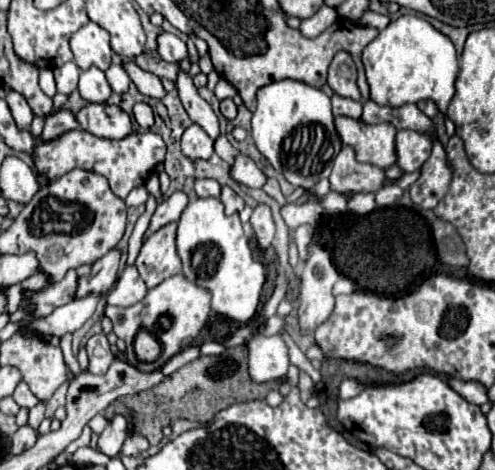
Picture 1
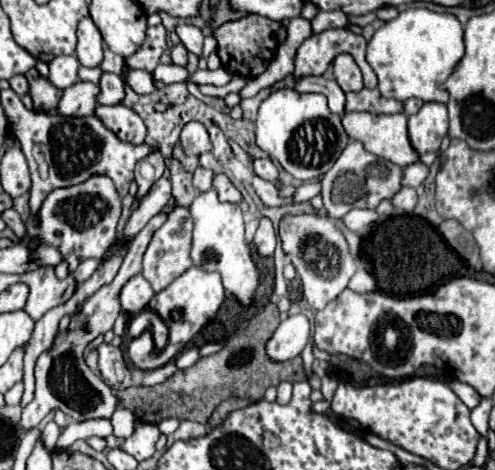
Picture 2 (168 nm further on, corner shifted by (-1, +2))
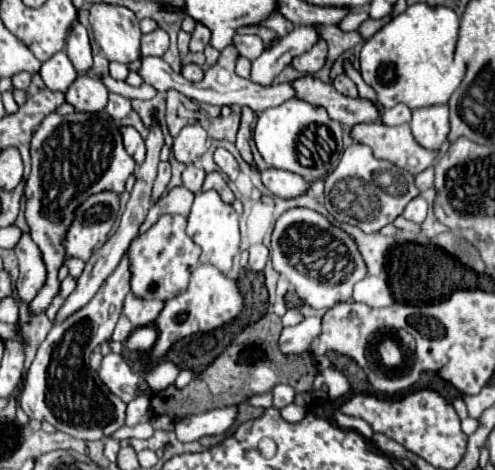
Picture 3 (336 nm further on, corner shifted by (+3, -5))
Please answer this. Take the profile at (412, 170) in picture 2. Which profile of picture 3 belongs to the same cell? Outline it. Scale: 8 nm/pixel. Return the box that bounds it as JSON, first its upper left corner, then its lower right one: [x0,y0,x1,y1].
[415,167,433,193]

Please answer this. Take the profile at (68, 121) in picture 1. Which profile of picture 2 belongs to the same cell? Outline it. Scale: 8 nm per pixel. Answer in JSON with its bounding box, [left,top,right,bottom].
[59,82,97,116]

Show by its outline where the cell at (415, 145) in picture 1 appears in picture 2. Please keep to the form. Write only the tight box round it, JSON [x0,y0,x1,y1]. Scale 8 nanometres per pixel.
[409,102,449,154]

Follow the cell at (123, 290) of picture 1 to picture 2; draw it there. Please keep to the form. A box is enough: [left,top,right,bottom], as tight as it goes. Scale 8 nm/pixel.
[121,276,155,314]

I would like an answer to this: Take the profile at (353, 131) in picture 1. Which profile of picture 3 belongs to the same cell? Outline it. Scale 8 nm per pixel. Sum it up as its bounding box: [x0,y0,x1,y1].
[351,123,437,175]

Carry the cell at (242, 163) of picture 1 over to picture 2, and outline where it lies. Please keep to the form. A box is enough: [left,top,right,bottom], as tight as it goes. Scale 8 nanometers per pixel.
[253,158,279,182]

